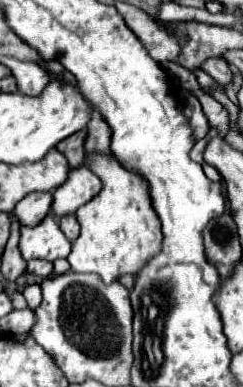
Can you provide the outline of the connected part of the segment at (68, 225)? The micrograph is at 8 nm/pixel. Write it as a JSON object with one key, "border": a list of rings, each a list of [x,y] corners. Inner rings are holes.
{"border":[[[64,215],[64,217],[60,217],[60,229],[68,237],[68,241],[74,241],[78,237],[80,225],[78,225],[78,221],[76,221],[74,215]]]}

